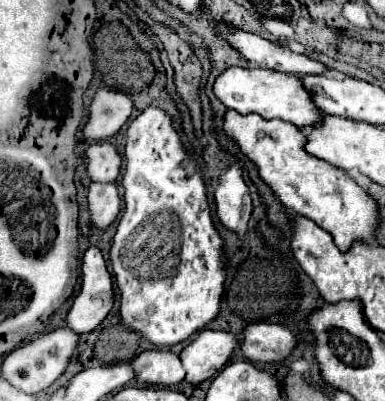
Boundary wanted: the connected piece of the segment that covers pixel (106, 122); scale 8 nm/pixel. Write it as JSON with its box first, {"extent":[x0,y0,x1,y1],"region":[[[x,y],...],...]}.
{"extent":[85,88,133,140],"region":[[[103,88],[95,94],[89,106],[89,120],[85,124],[85,138],[107,140],[117,134],[133,112],[133,100],[113,88]]]}

